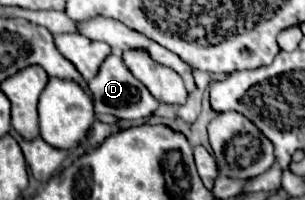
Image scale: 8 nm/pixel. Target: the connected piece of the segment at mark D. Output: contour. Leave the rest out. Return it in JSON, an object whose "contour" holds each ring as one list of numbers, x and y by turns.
{"contour":[[110,55,102,63,98,75,94,79,90,79,88,83,90,83,90,91,92,91,92,101,94,101,96,113,112,113,112,115,116,115,122,121,138,121,138,119,144,119,144,117,152,115,158,109,158,101,130,73,130,69,124,65,120,55]]}

